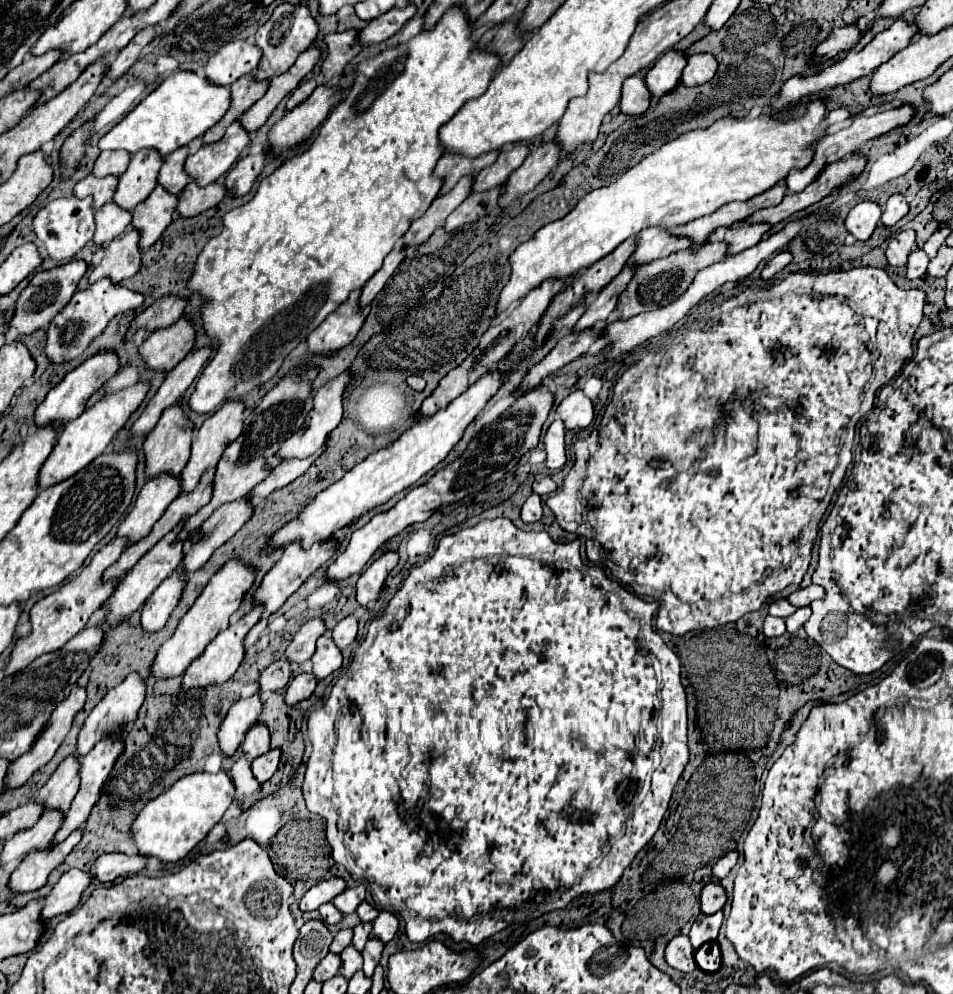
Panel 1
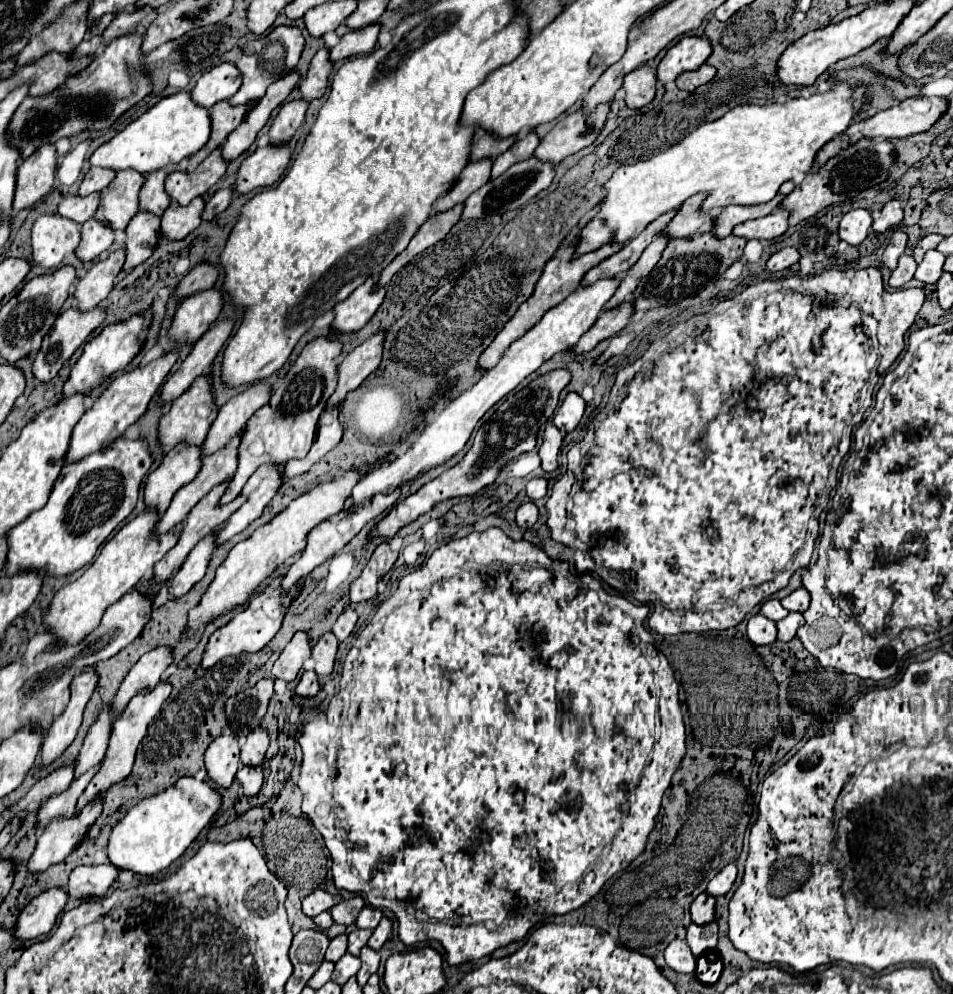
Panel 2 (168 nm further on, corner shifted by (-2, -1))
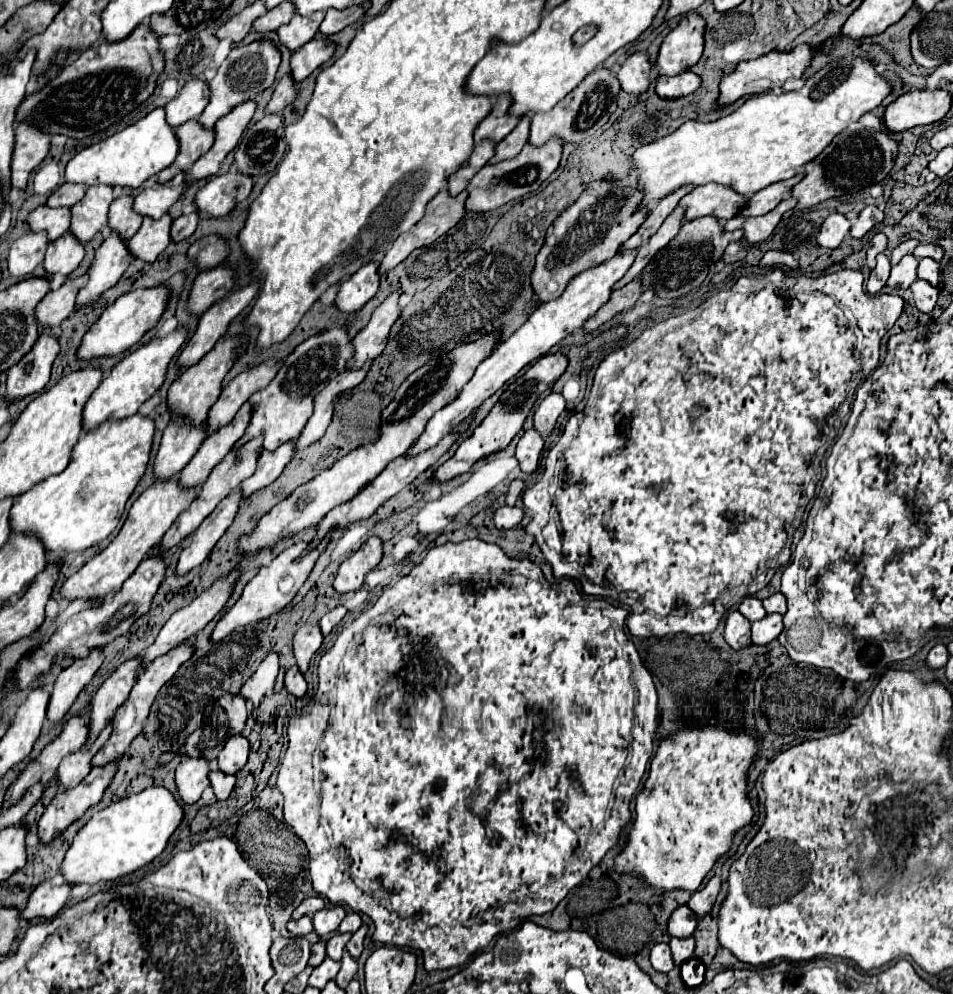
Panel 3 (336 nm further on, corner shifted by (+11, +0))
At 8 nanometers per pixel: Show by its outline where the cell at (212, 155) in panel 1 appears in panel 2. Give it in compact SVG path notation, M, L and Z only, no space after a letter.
M220 149L212 151L208 159L204 159L194 173L182 173L182 171L172 171L166 181L166 195L180 203L186 205L194 197L204 195L224 173L226 173L226 161L220 157Z

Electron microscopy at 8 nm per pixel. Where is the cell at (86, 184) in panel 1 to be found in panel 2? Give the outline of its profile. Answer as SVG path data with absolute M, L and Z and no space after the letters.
M94 193L88 197L78 197L78 195L66 197L64 201L60 201L56 213L66 219L72 219L74 223L84 223L98 209L98 197L100 197L100 193Z

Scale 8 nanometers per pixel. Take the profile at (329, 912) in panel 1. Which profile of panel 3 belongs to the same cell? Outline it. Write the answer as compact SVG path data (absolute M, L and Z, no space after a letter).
M303 916L303 918L299 918L299 920L291 920L291 922L287 924L287 928L289 928L289 932L291 932L293 936L305 936L305 934L313 932L313 922L311 922L309 916Z

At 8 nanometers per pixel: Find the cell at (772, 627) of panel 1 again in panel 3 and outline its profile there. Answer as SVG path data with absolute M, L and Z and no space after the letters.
M733 610L727 616L727 624L725 624L725 640L733 650L741 650L747 648L751 644L751 622L739 614L739 610Z

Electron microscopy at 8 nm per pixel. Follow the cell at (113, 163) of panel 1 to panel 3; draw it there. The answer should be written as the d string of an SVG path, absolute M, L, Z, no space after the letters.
M65 182L61 184L47 200L47 206L55 208L55 206L73 206L77 204L87 192L87 186L77 186L73 182Z

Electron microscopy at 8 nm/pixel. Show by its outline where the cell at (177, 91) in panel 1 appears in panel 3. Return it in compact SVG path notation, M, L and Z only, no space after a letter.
M155 108L139 122L75 154L67 164L65 180L87 186L109 184L109 186L139 188L147 178L171 166L173 160L177 158L177 150L179 150L177 134L175 128L169 126L169 122L165 120L165 108Z

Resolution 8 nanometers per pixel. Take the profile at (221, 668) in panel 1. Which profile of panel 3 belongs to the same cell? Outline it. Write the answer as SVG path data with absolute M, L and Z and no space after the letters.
M327 536L313 552L309 552L309 554L303 556L303 558L299 558L299 556L301 556L301 552L305 550L307 544L305 544L305 542L299 542L299 544L291 546L291 548L287 548L287 550L283 550L269 566L263 566L263 568L255 574L255 578L247 582L247 586L245 586L243 594L239 596L239 600L237 600L237 602L229 608L229 612L217 622L217 626L215 626L213 634L211 634L213 642L219 642L219 640L227 638L227 636L229 636L231 632L235 632L237 628L245 628L245 626L257 624L257 622L261 622L261 620L265 620L265 618L277 614L279 610L283 610L283 608L293 600L293 596L297 594L297 590L303 586L303 582L307 580L307 576L309 576L309 572L311 572L311 568L313 568L313 564L315 564L315 560L317 560L317 556L325 550L327 542L329 542L329 536Z

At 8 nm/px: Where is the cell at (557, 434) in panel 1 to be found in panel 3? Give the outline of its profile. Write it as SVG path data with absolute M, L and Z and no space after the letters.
M535 428L525 430L525 434L517 444L517 454L515 454L519 460L519 468L527 474L533 474L539 468L541 452L543 452L543 438L537 434Z

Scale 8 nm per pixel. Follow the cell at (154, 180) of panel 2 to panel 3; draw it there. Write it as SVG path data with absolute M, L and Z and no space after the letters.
M119 196L109 208L109 228L129 240L141 228L141 214L133 210L133 196Z

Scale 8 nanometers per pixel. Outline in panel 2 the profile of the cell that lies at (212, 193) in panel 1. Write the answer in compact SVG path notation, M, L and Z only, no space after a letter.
M200 197L192 199L190 205L186 207L178 207L178 203L170 203L170 207L162 215L160 235L166 237L168 241L184 239L188 233L192 233L202 223L200 219L202 207L204 207L204 201Z

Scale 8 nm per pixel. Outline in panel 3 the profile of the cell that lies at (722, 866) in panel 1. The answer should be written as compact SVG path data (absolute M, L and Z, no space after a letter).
M715 874L701 890L697 890L697 892L691 896L691 900L687 902L687 906L689 906L697 916L705 916L705 914L711 910L715 898L717 898L717 894L719 894L719 888L721 888L721 878Z

